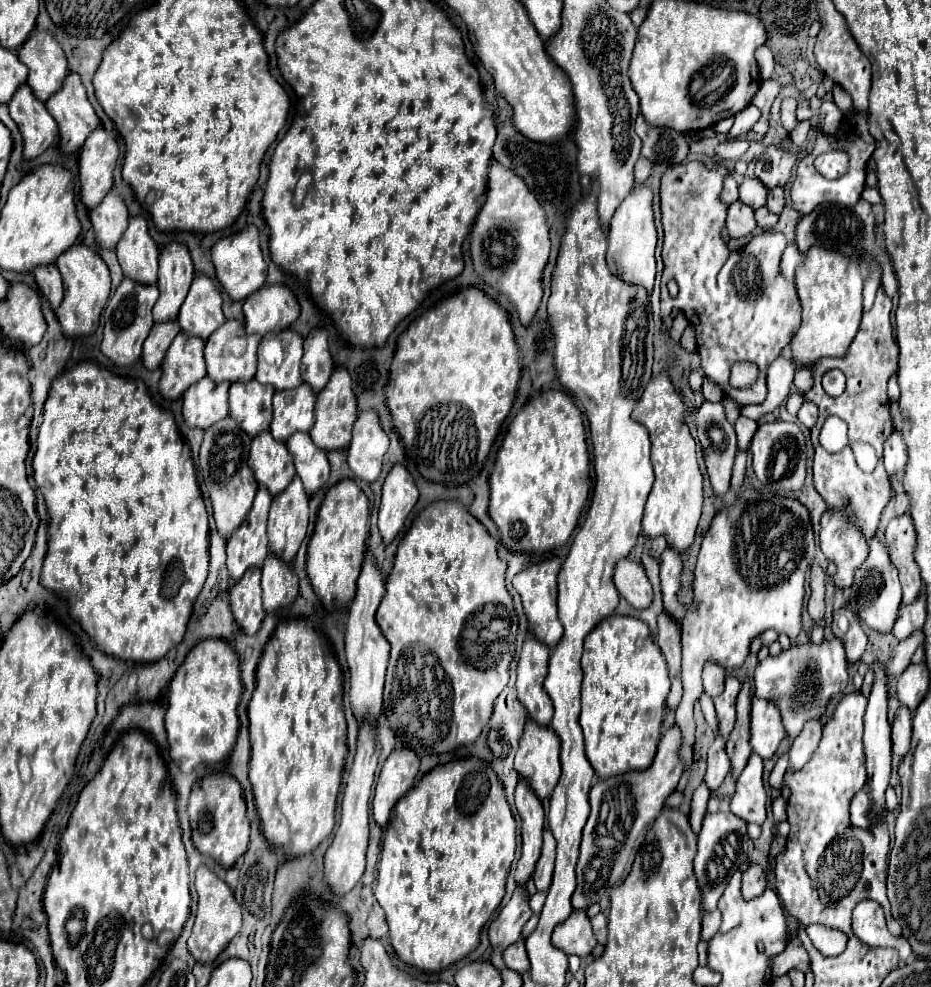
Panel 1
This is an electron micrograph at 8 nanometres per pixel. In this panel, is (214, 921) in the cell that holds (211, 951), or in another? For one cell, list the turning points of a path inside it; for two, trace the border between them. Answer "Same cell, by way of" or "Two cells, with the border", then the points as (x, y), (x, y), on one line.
Same cell, by way of (216, 938)

